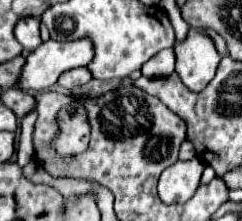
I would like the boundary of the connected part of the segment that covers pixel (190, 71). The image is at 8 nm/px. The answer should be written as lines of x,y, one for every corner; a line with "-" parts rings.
190,28
182,42
172,46
176,54
176,74
192,92
200,92
214,78
220,54
208,34
200,28

